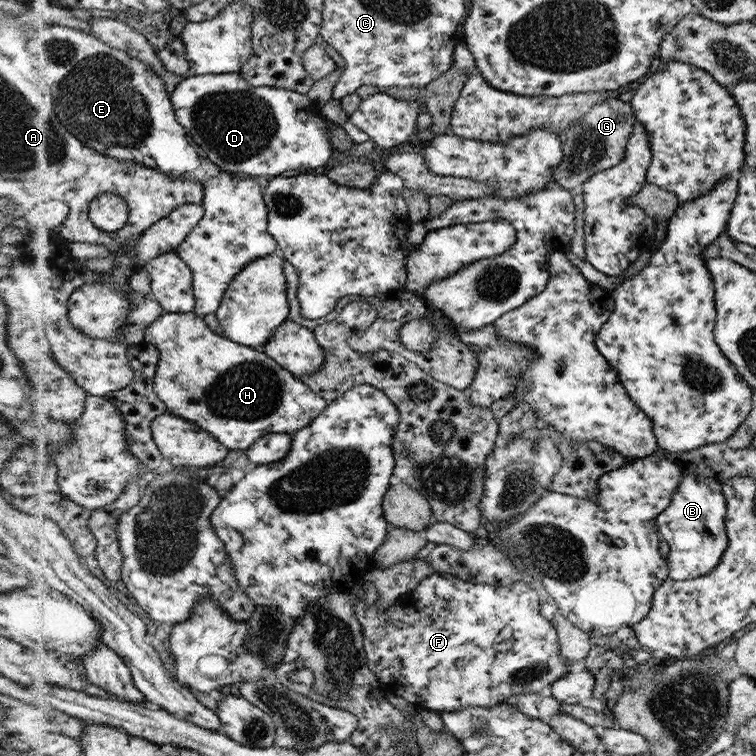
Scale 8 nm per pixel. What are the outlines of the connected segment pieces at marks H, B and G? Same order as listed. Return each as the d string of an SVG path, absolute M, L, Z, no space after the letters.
M195 310L189 313L166 312L148 329L147 341L154 343L161 352L161 363L157 372L157 381L155 384L156 392L160 398L166 402L169 411L178 414L180 417L196 421L200 426L212 432L231 450L248 450L255 445L262 437L266 437L272 433L284 433L292 435L303 429L305 426L311 425L312 421L324 412L330 402L323 396L316 394L307 383L297 378L285 366L282 366L272 355L266 350L246 346L244 343L234 342L231 338L222 334L216 334L215 330L205 321L205 317L200 316Z
M685 474L672 495L671 506L656 518L659 535L670 546L667 557L670 579L690 580L712 573L723 561L728 538L725 530L727 503L717 480L697 474Z
M610 96L605 102L593 106L591 112L585 114L580 122L564 132L564 158L553 172L552 184L571 191L596 173L619 165L637 122L628 97Z

